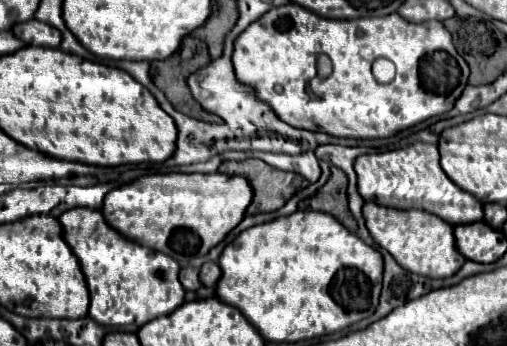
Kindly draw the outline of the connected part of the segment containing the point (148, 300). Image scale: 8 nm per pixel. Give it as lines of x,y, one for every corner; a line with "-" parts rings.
70,208
60,218
60,224
64,228
64,238
72,252
78,256
80,266
84,270
88,290
90,290
90,316
104,326
126,326
136,324
142,326
148,320
154,320
158,316
166,316
168,312
174,312
180,304
184,304
184,288
178,280
180,266
176,260
172,260
166,254
160,254
152,248
146,248
118,230
114,230
102,216
100,210
92,208

